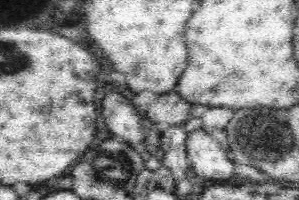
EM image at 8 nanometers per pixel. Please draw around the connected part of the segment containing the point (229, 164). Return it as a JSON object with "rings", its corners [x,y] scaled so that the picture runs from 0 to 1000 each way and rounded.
{"rings":[[[679,640],[639,655],[629,670],[622,745],[625,810],[635,825],[639,860],[686,895],[689,915],[746,910],[786,880],[783,805],[773,795],[766,760],[746,750],[732,705]]]}

